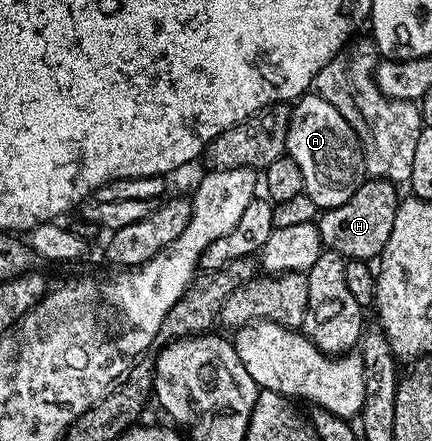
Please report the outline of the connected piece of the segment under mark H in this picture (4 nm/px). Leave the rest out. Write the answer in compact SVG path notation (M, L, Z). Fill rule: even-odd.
M368 178L361 181L358 190L342 204L325 209L317 219L321 245L349 260L377 259L383 252L397 217L400 193L390 180Z

